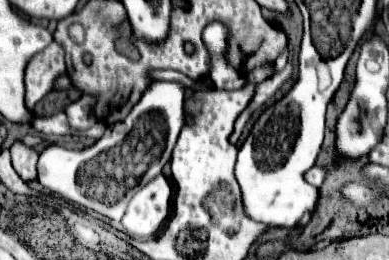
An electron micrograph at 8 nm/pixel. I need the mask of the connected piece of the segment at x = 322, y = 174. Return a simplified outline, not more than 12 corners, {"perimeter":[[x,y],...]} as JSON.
{"perimeter":[[313,167],[305,179],[315,187],[321,187],[329,167]]}

